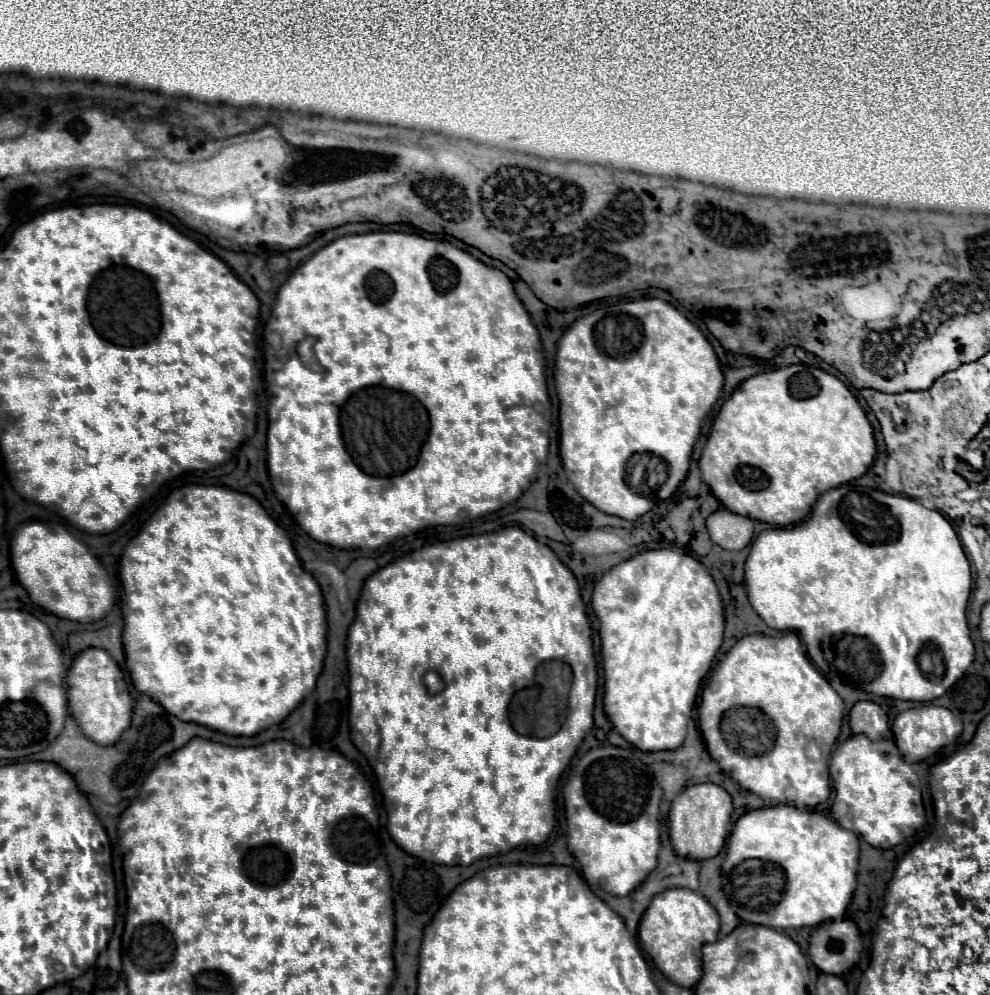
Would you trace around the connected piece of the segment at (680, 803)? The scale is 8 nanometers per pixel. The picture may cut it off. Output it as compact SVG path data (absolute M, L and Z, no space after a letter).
M712 782L688 786L682 794L672 800L668 822L670 822L670 842L678 856L692 858L692 860L706 860L714 858L728 836L732 816L732 798L730 794Z

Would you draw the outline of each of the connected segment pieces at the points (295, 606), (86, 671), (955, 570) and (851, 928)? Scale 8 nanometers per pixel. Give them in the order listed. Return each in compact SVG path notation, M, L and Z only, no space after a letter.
M188 484L173 490L136 538L132 538L130 544L124 548L119 570L122 584L121 609L124 618L122 642L126 652L126 668L136 690L160 702L164 708L168 708L168 712L172 712L172 716L232 736L254 736L260 730L266 730L272 724L282 722L303 702L309 695L307 693L314 689L323 670L327 649L326 612L322 592L314 576L302 570L288 534L276 524L276 520L272 520L266 514L260 502L250 494L236 492L226 486L204 484Z
M90 646L76 656L66 676L66 692L68 692L68 704L70 704L72 716L76 718L84 736L90 738L92 742L110 746L128 728L132 720L134 700L130 692L126 690L126 682L124 682L120 666L114 662L114 658L106 650Z
M842 484L838 488L832 488L824 492L816 500L812 514L806 522L788 526L788 528L770 528L760 532L752 546L750 554L744 564L744 584L748 592L748 600L756 614L774 630L780 632L796 632L804 644L808 656L816 662L820 668L820 654L828 666L832 666L840 680L846 686L860 688L864 692L886 696L886 698L898 698L898 700L910 700L910 702L930 702L946 694L948 688L952 688L966 673L968 666L974 660L974 644L968 634L968 622L966 622L966 606L970 598L972 586L972 572L970 562L962 550L962 544L950 526L950 522L938 512L922 506L918 500L900 496L900 494L886 494L882 490L854 486L854 484Z
M834 920L818 925L810 936L810 960L826 974L844 974L859 961L861 934L853 921Z

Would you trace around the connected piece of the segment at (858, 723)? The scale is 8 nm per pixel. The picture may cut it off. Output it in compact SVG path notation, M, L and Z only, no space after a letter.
M856 702L850 710L850 728L854 734L866 734L870 740L890 738L886 712L876 702Z

